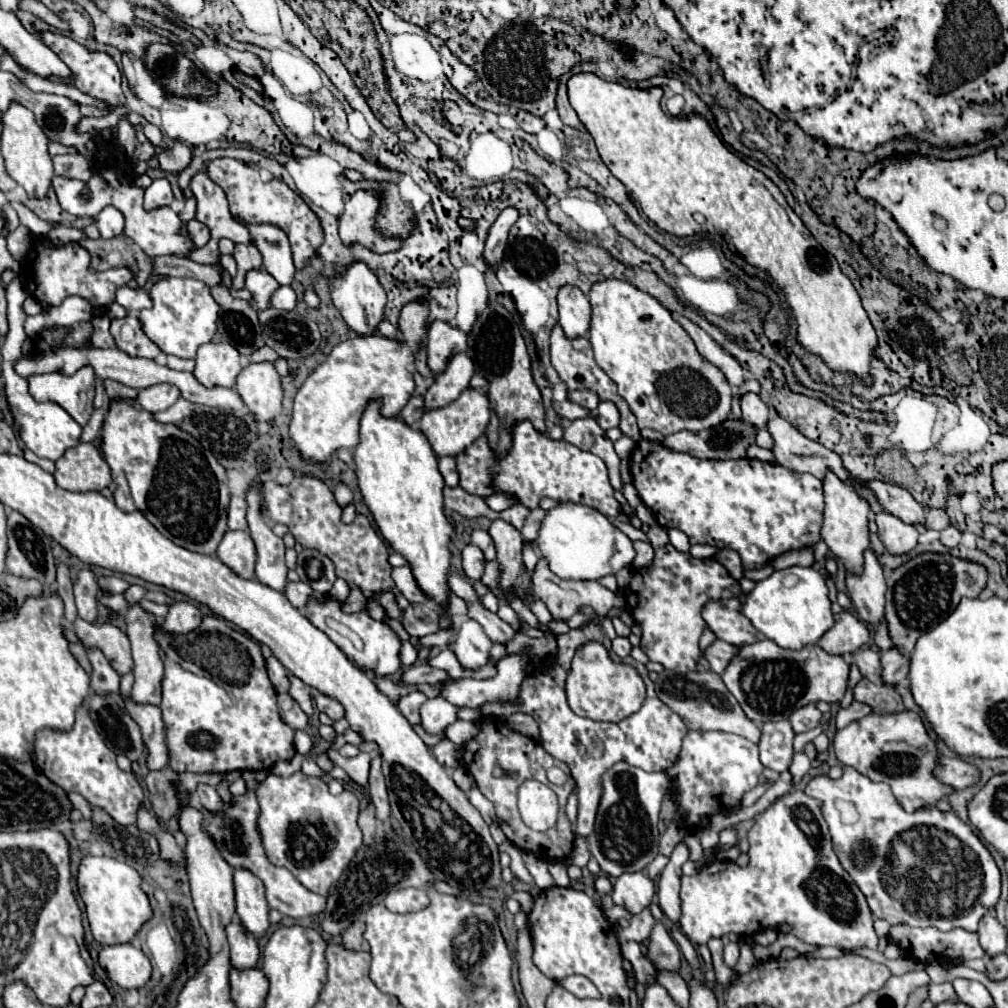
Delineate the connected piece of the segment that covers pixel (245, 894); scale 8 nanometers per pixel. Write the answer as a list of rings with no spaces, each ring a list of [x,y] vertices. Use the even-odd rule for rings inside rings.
[[[245,869],[235,871],[235,907],[239,923],[255,937],[261,939],[269,929],[269,905],[265,887],[259,877]]]

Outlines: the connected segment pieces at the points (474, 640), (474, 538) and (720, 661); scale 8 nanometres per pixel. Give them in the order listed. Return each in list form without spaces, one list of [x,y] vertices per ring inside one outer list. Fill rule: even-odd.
[[[467,619],[457,631],[455,639],[449,643],[449,649],[457,655],[459,663],[467,669],[479,669],[489,661],[489,649],[493,643],[485,637],[481,625],[473,619]]]
[[[475,529],[475,531],[471,533],[471,545],[479,547],[479,549],[483,551],[483,555],[485,555],[487,561],[493,561],[495,549],[493,549],[493,541],[489,541],[489,533],[487,533],[487,531]]]
[[[715,639],[703,653],[703,657],[709,661],[711,669],[715,673],[723,673],[725,665],[737,655],[737,647],[731,645],[731,643],[725,643],[721,639]]]

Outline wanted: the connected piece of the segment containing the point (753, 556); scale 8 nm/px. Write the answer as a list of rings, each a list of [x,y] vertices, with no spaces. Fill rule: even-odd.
[[[641,439],[631,453],[631,475],[641,501],[653,511],[661,527],[683,531],[693,545],[699,543],[737,551],[745,569],[763,569],[771,559],[789,551],[813,547],[821,539],[823,483],[809,473],[795,473],[777,463],[763,463],[747,457],[701,461],[687,453],[673,453],[661,443]]]

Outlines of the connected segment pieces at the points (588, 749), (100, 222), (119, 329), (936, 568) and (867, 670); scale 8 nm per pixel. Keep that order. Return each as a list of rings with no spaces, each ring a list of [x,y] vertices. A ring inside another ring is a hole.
[[[591,621],[587,627],[579,627],[579,629],[571,629],[565,635],[557,637],[557,645],[559,645],[559,659],[547,659],[547,663],[537,669],[533,675],[527,675],[523,685],[521,685],[521,705],[483,705],[481,715],[487,717],[507,717],[515,711],[523,711],[529,713],[537,725],[539,725],[539,743],[541,747],[553,755],[555,759],[567,763],[567,767],[571,769],[571,775],[577,783],[577,795],[579,795],[579,811],[577,811],[577,823],[575,823],[575,843],[573,843],[573,851],[569,855],[569,863],[577,865],[577,867],[585,867],[587,861],[591,859],[591,853],[587,849],[587,837],[593,831],[593,821],[595,821],[595,813],[597,813],[597,801],[601,797],[601,773],[605,773],[605,769],[613,767],[619,761],[625,761],[629,765],[635,767],[643,767],[645,771],[663,771],[669,765],[673,765],[673,761],[677,759],[677,753],[681,749],[681,741],[685,735],[685,723],[681,721],[681,717],[677,713],[673,713],[667,705],[661,705],[661,701],[657,701],[655,689],[653,689],[653,681],[649,681],[647,677],[647,669],[645,665],[637,663],[635,659],[627,657],[623,659],[625,663],[633,665],[639,675],[643,677],[647,689],[649,689],[649,707],[641,707],[637,713],[633,713],[631,717],[619,721],[619,723],[603,723],[603,721],[589,721],[583,719],[579,715],[575,715],[567,703],[567,695],[565,695],[565,679],[567,673],[571,669],[571,659],[573,653],[577,651],[577,639],[597,639],[601,643],[611,643],[603,633],[597,621]]]
[[[105,207],[97,217],[95,217],[95,225],[101,233],[101,239],[111,239],[123,233],[123,217],[121,211],[113,209],[113,207]]]
[[[127,315],[123,319],[113,319],[111,335],[113,335],[117,347],[131,357],[155,359],[161,353],[161,349],[157,349],[157,345],[153,345],[145,337],[145,333],[141,333],[141,323],[137,321],[135,315]]]
[[[923,553],[897,567],[887,577],[885,591],[885,621],[889,625],[889,637],[895,649],[899,649],[901,655],[909,657],[909,653],[913,653],[913,641],[917,641],[917,637],[947,619],[963,597],[977,597],[985,589],[985,583],[987,571],[983,565],[961,561],[959,557],[951,557],[949,553]]]
[[[863,649],[863,651],[855,651],[853,653],[853,661],[857,665],[857,669],[861,671],[861,675],[865,679],[869,679],[875,685],[881,685],[881,677],[877,677],[877,673],[881,673],[881,661],[879,661],[879,653],[873,649]]]

